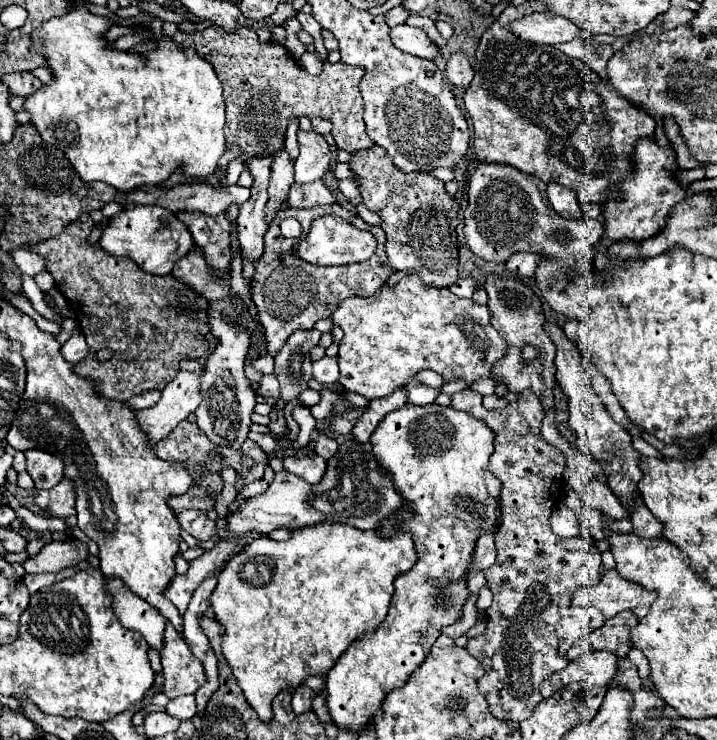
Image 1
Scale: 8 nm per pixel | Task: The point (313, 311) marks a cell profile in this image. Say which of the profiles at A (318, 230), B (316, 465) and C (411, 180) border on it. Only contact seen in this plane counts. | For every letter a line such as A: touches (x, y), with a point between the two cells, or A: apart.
A: touches (342, 264)
B: apart
C: touches (385, 248)

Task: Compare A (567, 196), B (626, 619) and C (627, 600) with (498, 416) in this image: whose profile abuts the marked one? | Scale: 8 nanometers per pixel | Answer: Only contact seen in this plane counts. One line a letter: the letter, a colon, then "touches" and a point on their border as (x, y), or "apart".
A: apart
B: touches (581, 637)
C: touches (588, 606)

